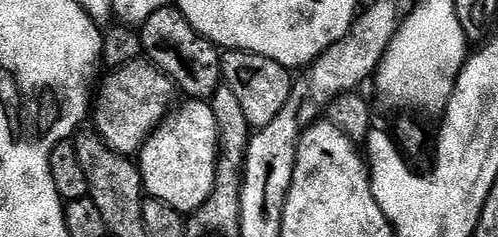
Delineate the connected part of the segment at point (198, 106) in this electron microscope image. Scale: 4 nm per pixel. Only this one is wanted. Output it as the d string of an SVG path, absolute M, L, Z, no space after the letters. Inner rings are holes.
M187 99L183 108L163 116L162 121L142 143L136 156L142 186L147 197L163 200L168 206L185 209L186 195L193 188L216 176L216 157L220 152L218 127L209 103Z

